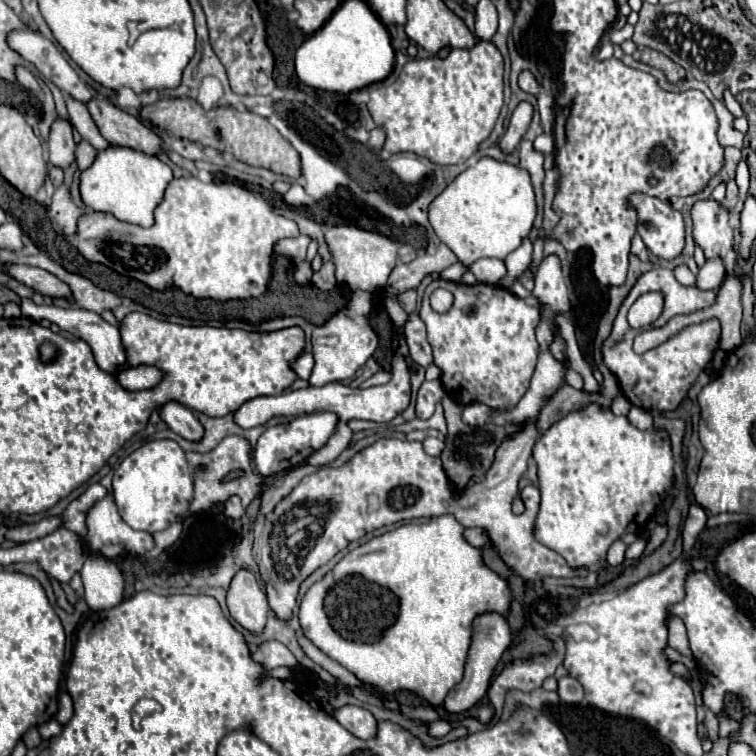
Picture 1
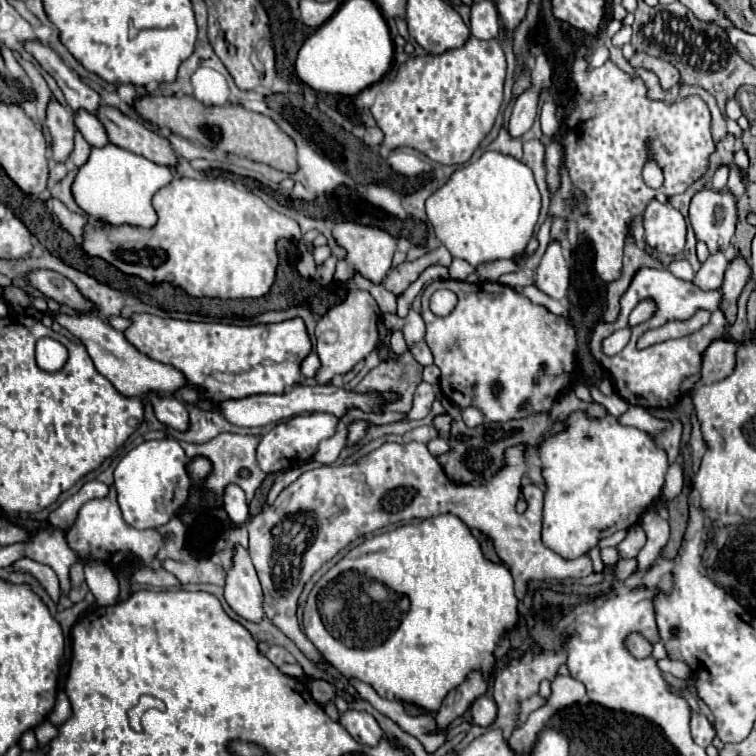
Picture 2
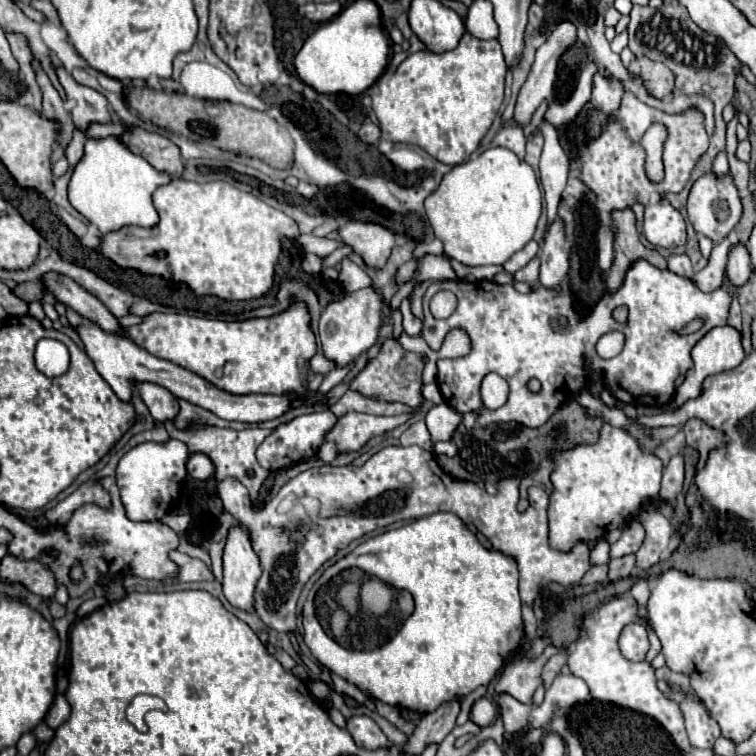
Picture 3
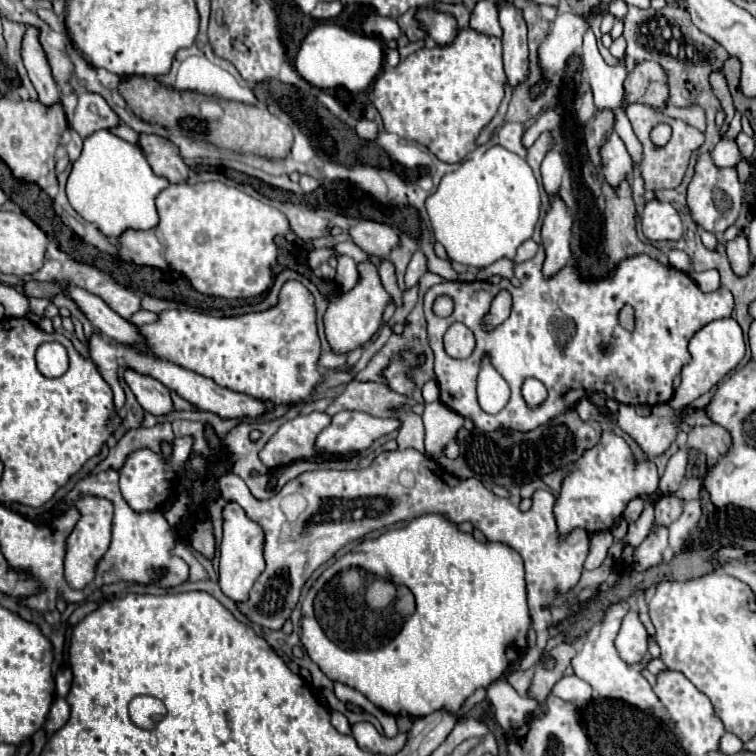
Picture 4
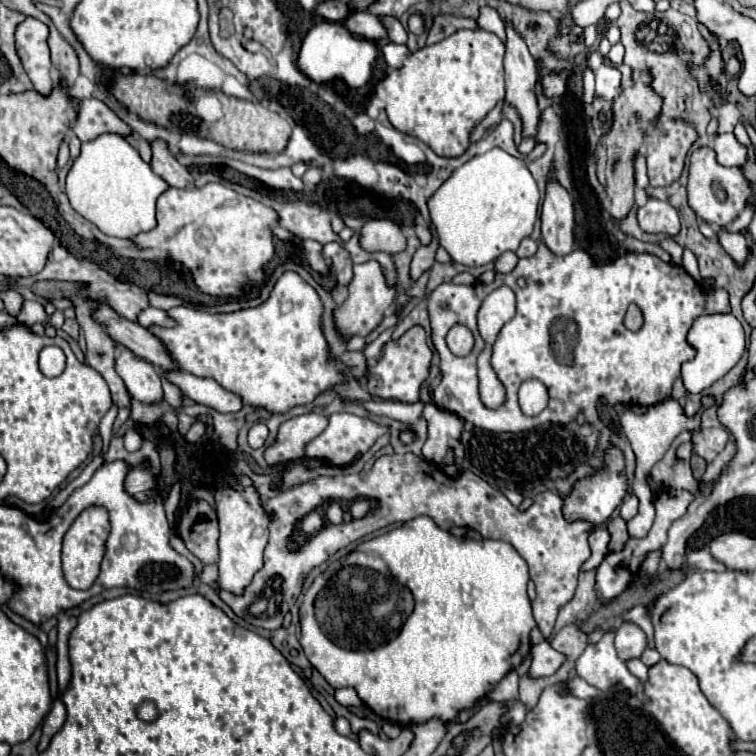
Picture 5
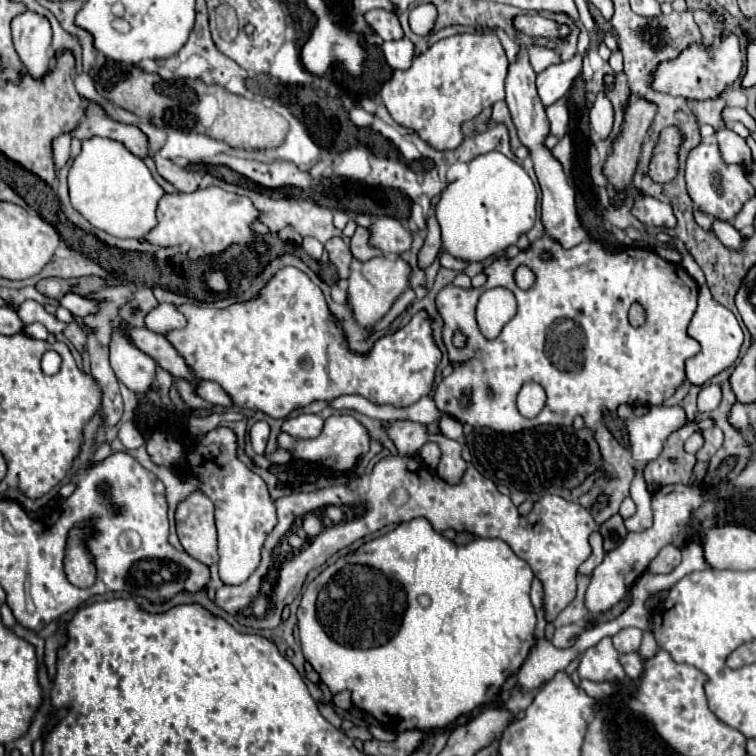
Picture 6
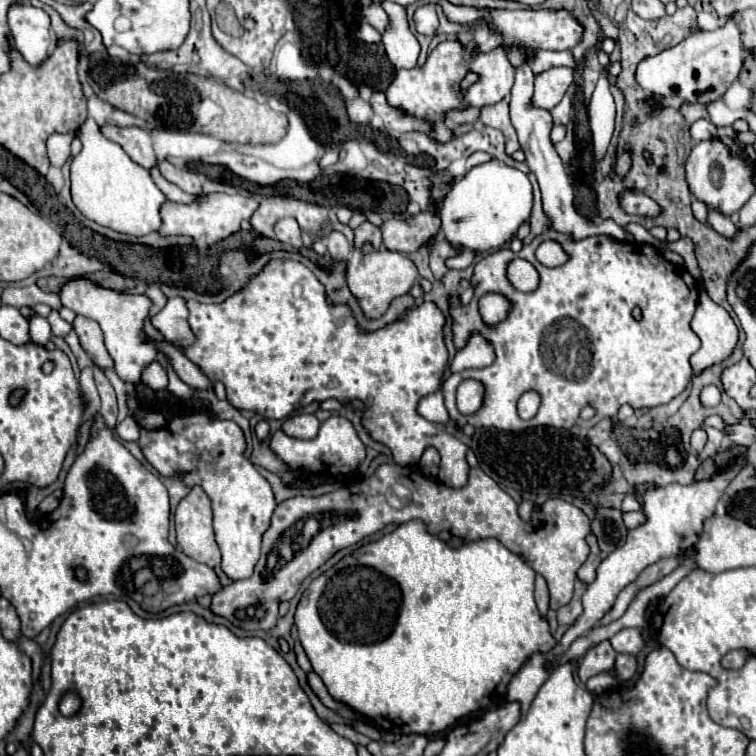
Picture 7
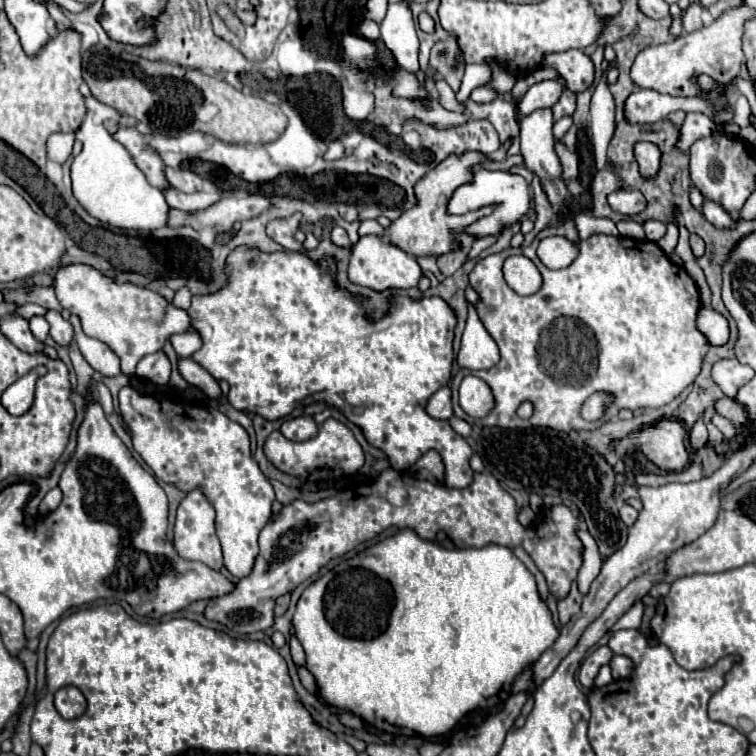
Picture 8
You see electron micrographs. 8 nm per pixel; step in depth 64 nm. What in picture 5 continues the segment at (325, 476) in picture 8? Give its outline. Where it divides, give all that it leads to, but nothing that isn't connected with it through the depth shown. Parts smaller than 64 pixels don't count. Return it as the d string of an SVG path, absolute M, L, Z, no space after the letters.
M348 412L332 414L326 430L306 446L306 456L308 458L322 458L322 460L328 460L330 464L336 464L336 466L346 466L356 456L368 452L370 446L376 442L376 438L380 438L384 432L386 432L386 428L370 418L362 418L362 416L348 414Z

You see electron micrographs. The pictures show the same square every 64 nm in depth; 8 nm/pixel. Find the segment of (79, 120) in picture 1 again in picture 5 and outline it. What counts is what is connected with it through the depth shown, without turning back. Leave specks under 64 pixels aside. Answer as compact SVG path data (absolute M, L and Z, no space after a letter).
M132 132L132 134L128 134L128 136L124 136L138 152L140 152L140 156L146 160L146 162L150 162L150 158L152 158L152 150L150 150L150 144L138 134L138 132Z

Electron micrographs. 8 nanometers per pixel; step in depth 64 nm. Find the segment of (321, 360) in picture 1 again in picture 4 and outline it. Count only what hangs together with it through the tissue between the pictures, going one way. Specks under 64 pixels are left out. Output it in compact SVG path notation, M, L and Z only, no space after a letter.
M368 262L358 264L358 270L360 270L358 286L350 290L348 294L344 294L342 298L332 300L328 310L324 312L324 332L326 332L326 340L334 354L350 354L352 350L368 344L382 324L384 308L392 300L390 294L384 290L380 276L372 264Z

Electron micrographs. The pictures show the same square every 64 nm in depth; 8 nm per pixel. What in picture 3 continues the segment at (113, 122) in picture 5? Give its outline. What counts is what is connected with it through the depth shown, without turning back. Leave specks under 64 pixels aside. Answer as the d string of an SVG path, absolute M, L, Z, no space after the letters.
M64 66L56 68L56 76L66 90L66 98L76 102L76 106L72 108L72 120L76 128L84 130L90 122L108 122L108 100L100 92L78 84Z

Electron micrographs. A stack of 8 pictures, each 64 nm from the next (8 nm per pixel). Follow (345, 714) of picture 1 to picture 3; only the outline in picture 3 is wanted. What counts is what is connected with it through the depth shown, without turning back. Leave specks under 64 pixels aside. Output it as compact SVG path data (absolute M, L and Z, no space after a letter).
M352 716L350 722L346 722L346 730L354 738L354 742L362 748L376 750L388 744L386 736L370 716Z

